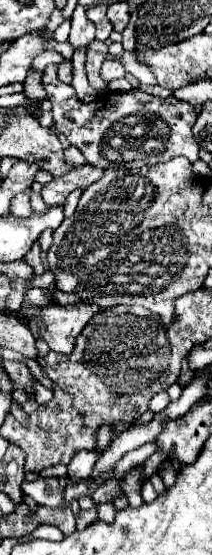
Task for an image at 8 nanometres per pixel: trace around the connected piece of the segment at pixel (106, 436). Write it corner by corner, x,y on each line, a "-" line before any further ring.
113,423
101,425
97,429
97,433
95,433
95,453
103,455
111,447
111,443
113,443
115,437
117,437
117,433
115,433
115,425

